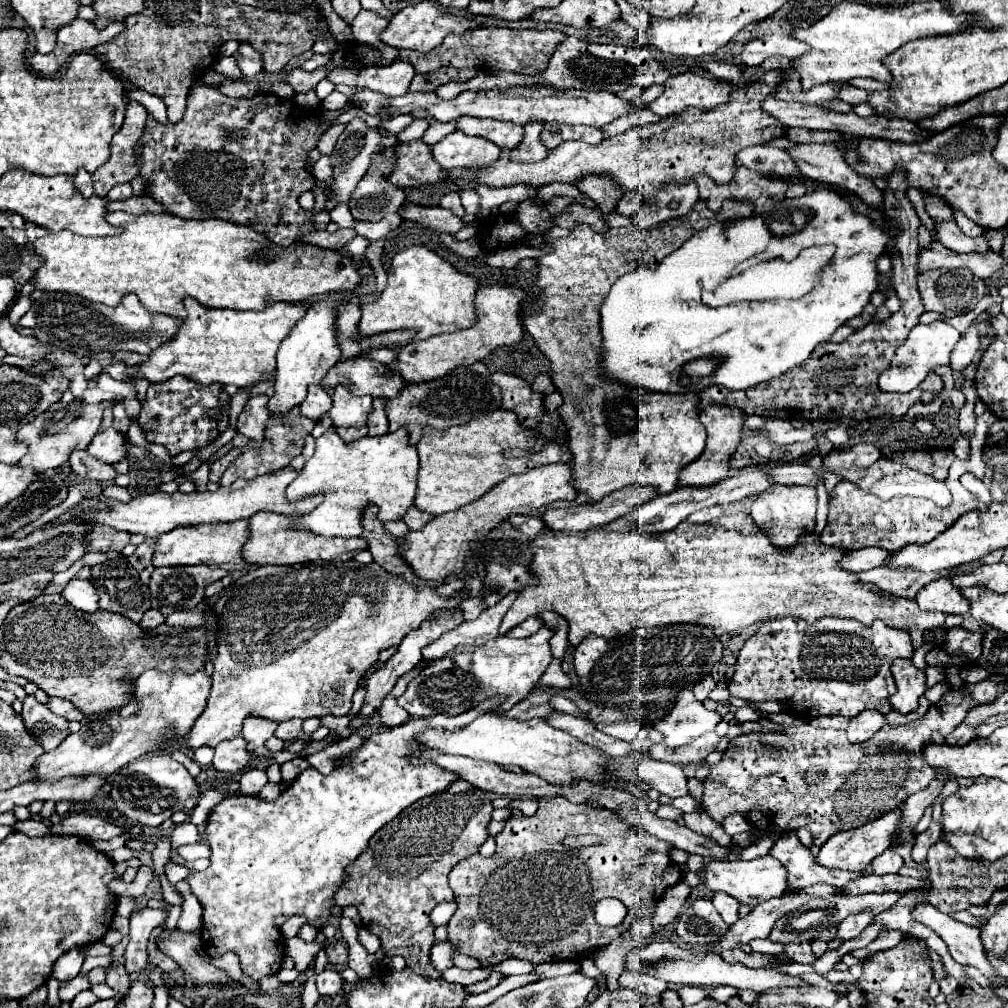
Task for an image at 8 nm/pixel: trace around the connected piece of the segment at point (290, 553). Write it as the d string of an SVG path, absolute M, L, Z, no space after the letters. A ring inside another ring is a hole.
M256 513L250 517L250 539L242 549L242 555L252 565L296 565L308 561L348 561L358 551L364 551L368 543L362 537L324 537L308 531L296 531L292 517L276 513Z

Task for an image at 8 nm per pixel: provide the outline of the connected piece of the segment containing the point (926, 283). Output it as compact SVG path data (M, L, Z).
M966 269L926 271L918 275L918 289L926 311L938 311L946 317L964 315L986 295L982 279Z

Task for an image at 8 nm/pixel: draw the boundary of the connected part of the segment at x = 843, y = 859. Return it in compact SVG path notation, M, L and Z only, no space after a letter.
M902 805L894 807L888 815L880 815L880 819L874 819L872 823L866 823L864 827L856 827L856 829L848 829L848 831L838 831L834 833L822 847L818 853L818 863L824 867L832 867L832 869L848 869L848 871L862 871L874 857L882 855L896 839L898 829L902 825Z

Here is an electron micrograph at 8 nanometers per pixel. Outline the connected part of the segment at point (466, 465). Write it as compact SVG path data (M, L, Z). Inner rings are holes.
M504 409L472 419L470 423L458 427L448 427L444 431L436 431L428 427L424 437L416 445L420 455L420 475L418 475L418 491L416 491L414 505L420 511L442 515L446 511L456 511L480 499L494 485L502 483L506 477L514 473L526 473L532 467L540 467L548 463L572 461L572 453L568 447L564 447L564 441L546 441L540 451L530 453L536 441L538 435L530 429L524 429L514 411L504 411ZM508 447L518 447L524 449L526 453L522 457L508 459L504 457L504 451Z

